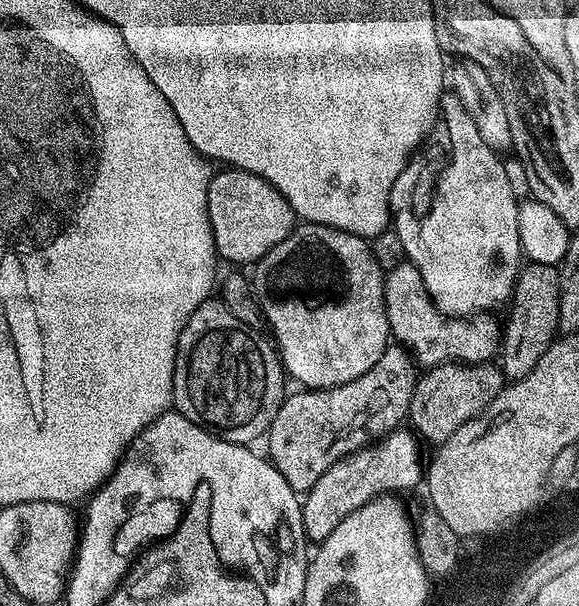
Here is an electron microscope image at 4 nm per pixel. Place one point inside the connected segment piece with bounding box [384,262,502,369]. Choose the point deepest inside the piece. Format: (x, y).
(414, 323)

